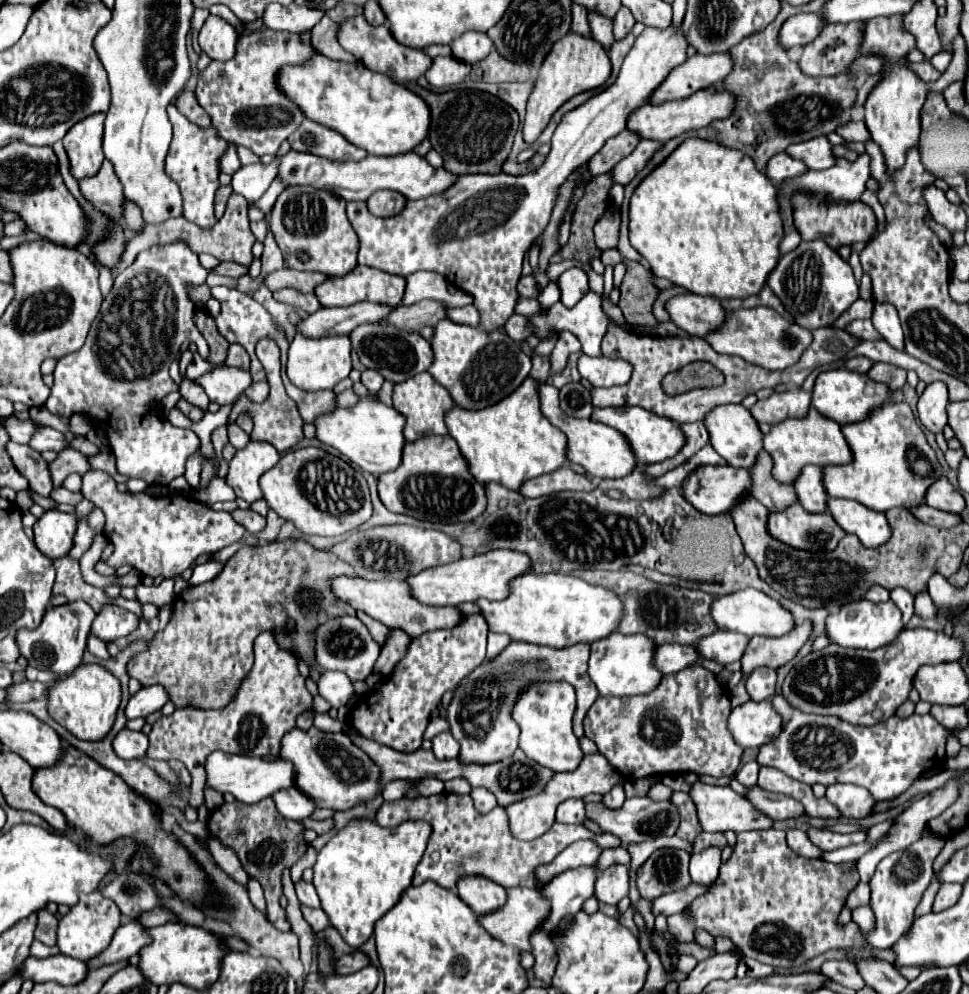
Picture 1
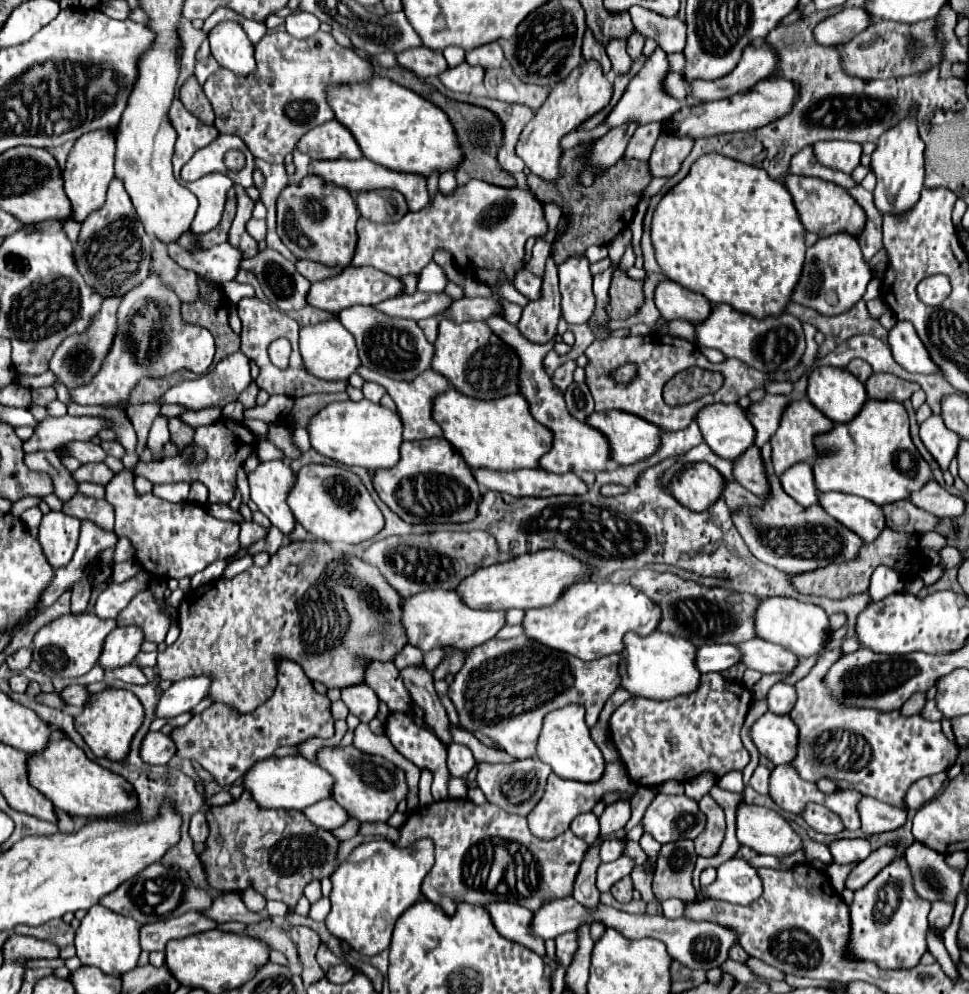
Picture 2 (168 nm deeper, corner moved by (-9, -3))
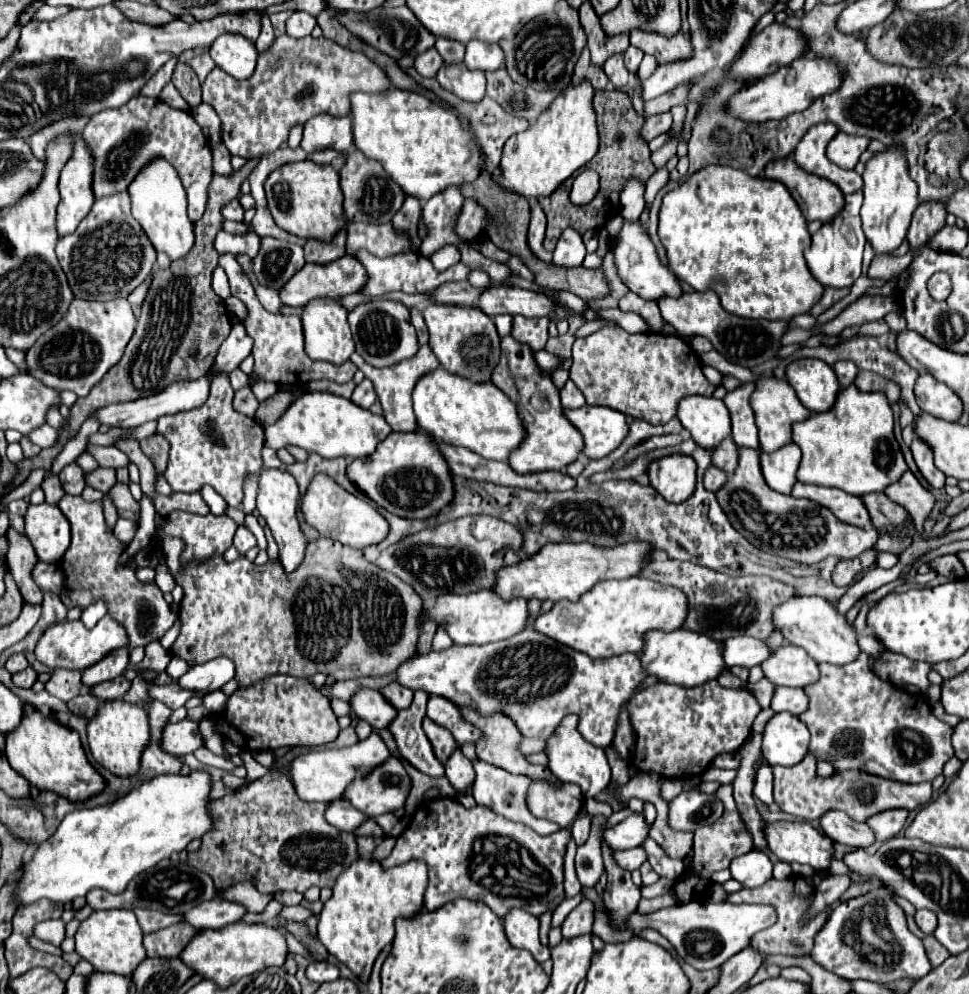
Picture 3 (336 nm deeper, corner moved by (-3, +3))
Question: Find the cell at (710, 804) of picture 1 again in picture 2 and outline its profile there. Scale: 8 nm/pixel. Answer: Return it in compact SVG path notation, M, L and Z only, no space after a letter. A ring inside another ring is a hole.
M741 801L735 811L735 829L741 845L761 855L789 855L803 847L799 835L775 809Z

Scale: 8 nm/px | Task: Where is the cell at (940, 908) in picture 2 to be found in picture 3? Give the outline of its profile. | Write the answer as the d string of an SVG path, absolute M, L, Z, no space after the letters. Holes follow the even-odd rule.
M919 909L917 913L915 913L915 923L917 923L917 927L923 931L923 933L933 933L935 931L935 927L937 927L937 917L935 917L935 913L933 911L929 911L929 909Z

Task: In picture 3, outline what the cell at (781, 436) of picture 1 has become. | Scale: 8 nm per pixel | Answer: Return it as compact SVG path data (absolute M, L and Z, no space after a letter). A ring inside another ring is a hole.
M761 377L759 381L755 381L755 393L751 395L751 409L755 413L755 423L759 429L761 449L765 449L767 453L787 445L791 441L791 425L795 421L803 421L809 417L809 411L797 399L793 387L785 379L777 377Z

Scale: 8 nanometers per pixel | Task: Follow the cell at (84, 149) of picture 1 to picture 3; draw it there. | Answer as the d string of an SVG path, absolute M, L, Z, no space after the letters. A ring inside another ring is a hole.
M83 139L75 143L73 157L61 171L59 179L59 191L61 201L57 205L57 235L65 237L71 235L79 223L87 217L91 211L91 205L95 201L91 179L93 179L93 157L85 145Z

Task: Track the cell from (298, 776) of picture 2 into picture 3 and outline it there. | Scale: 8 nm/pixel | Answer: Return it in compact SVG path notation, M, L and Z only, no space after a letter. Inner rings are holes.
M373 731L365 741L359 741L351 747L343 747L343 749L313 749L307 751L299 757L295 757L291 761L291 781L295 785L297 795L303 801L335 801L343 795L343 791L347 789L347 785L351 785L351 781L361 775L367 777L367 773L371 773L371 769L379 767L383 761L387 761L391 757L389 749L385 747L383 739Z

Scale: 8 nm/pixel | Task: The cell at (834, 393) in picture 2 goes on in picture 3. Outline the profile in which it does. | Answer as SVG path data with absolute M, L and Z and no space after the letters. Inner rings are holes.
M797 359L797 361L793 361L793 363L789 363L785 367L785 377L787 377L787 383L791 383L791 387L795 389L799 401L811 413L829 411L833 407L835 397L839 393L839 383L837 383L833 367L827 367L825 361L819 361L819 359Z

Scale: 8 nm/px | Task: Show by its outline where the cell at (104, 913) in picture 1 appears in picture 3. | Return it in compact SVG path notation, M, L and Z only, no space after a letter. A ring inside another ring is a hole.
M113 909L113 911L93 911L89 919L85 919L75 935L77 953L89 961L95 971L101 973L117 973L131 977L137 965L147 957L143 947L143 931L137 923L133 911L127 909Z

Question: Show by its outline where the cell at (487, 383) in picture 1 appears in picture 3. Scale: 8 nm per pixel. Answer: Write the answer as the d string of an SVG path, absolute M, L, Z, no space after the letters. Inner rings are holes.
M431 303L423 311L423 319L429 327L429 345L443 369L477 383L491 381L491 371L499 361L499 335L491 317L477 307Z

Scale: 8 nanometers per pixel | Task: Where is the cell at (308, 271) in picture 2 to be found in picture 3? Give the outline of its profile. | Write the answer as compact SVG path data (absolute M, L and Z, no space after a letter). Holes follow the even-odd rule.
M343 227L333 241L307 241L305 243L305 259L307 263L331 263L345 255L345 241L347 239L347 227Z

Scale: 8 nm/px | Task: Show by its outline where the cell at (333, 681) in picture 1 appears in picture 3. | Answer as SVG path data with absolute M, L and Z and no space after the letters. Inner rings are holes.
M361 689L351 699L353 711L359 719L365 719L373 729L387 729L397 713L397 709L385 701L379 691Z

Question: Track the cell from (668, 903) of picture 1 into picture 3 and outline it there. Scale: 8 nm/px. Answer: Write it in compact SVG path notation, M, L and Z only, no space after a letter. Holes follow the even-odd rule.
M755 849L743 857L735 857L731 861L731 873L743 887L759 887L773 879L773 861Z

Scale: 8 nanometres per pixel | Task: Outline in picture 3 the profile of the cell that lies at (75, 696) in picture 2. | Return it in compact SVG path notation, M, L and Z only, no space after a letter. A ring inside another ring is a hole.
M119 675L117 679L95 685L91 689L91 693L95 697L101 697L101 699L123 699L125 693L129 691L129 687L131 687L131 681L127 681L123 675Z

